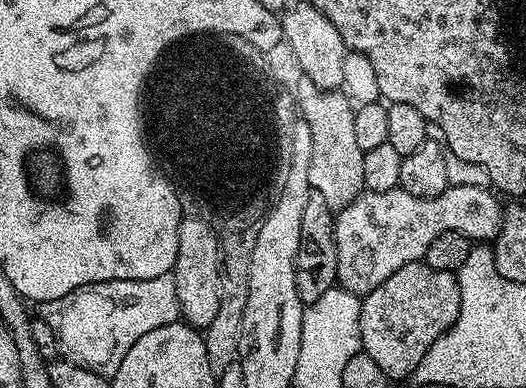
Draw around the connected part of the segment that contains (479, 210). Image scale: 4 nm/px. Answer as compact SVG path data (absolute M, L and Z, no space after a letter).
M451 185L442 194L434 198L418 198L405 188L399 187L385 192L360 193L354 202L339 209L334 216L334 231L336 234L336 250L338 266L336 279L339 287L361 298L367 296L370 290L382 286L394 270L402 270L402 266L423 261L426 250L430 250L430 242L438 238L438 234L457 232L473 242L491 242L498 234L498 226L502 222L502 204L495 191L478 186Z

